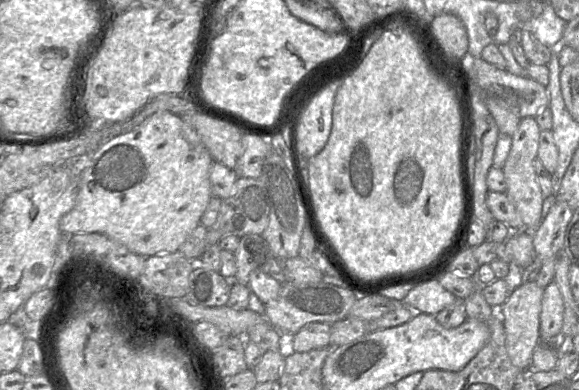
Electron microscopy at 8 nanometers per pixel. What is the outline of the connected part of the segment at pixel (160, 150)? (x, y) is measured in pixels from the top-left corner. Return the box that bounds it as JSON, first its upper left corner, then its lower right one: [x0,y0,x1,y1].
[60,111,214,257]

